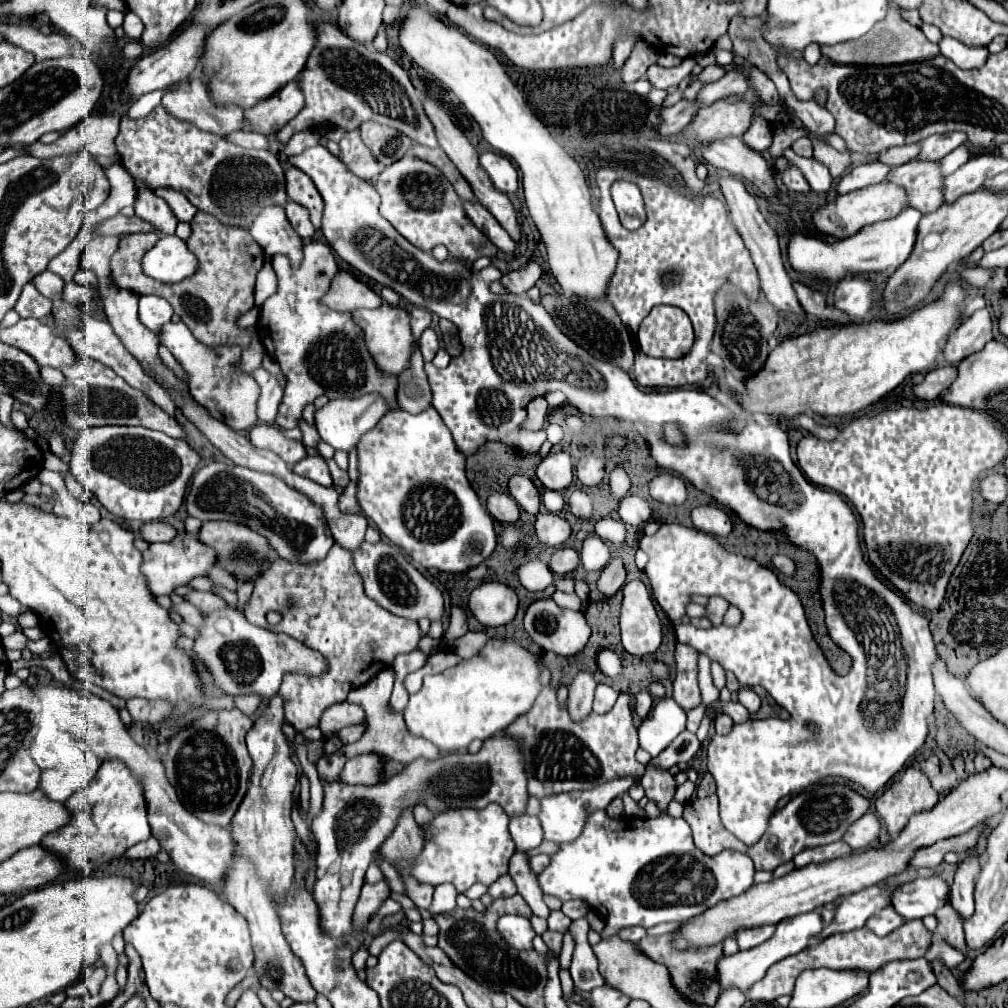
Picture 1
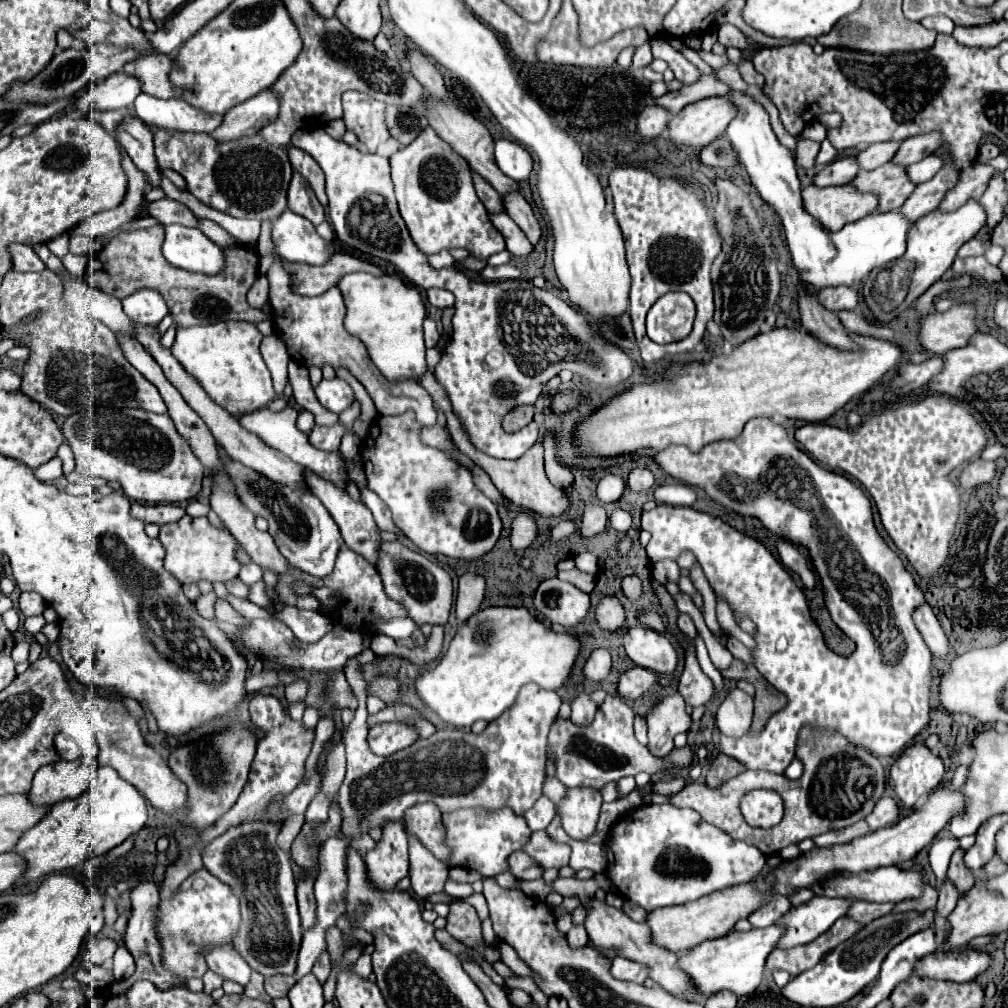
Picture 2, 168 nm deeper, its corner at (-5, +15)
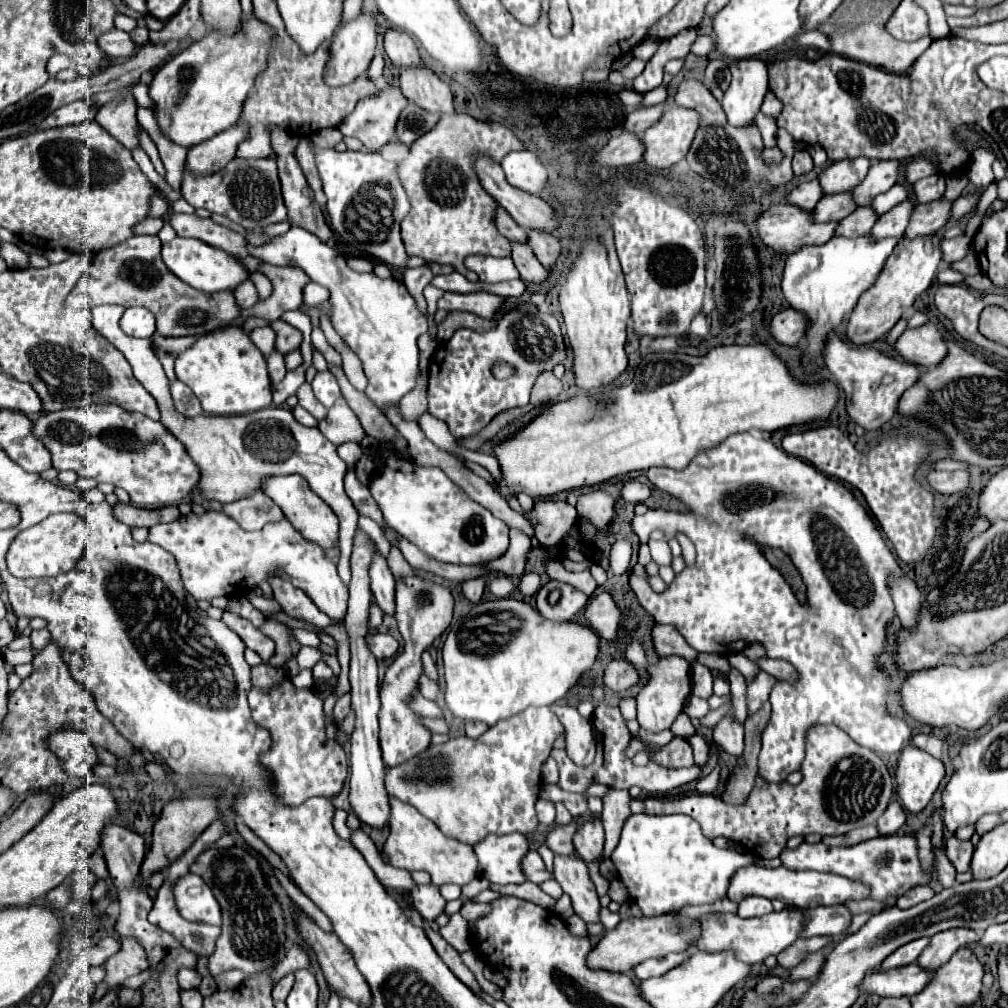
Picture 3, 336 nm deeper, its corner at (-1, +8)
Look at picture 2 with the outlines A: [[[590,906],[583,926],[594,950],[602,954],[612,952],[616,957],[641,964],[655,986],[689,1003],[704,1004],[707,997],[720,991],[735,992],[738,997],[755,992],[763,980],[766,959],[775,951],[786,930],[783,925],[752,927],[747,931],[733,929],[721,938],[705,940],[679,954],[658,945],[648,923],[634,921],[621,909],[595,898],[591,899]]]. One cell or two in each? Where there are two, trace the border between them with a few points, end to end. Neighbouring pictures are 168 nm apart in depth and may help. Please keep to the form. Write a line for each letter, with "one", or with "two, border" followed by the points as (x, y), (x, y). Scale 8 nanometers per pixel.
A: two, border (680, 954), (678, 956), (678, 964), (706, 997)

